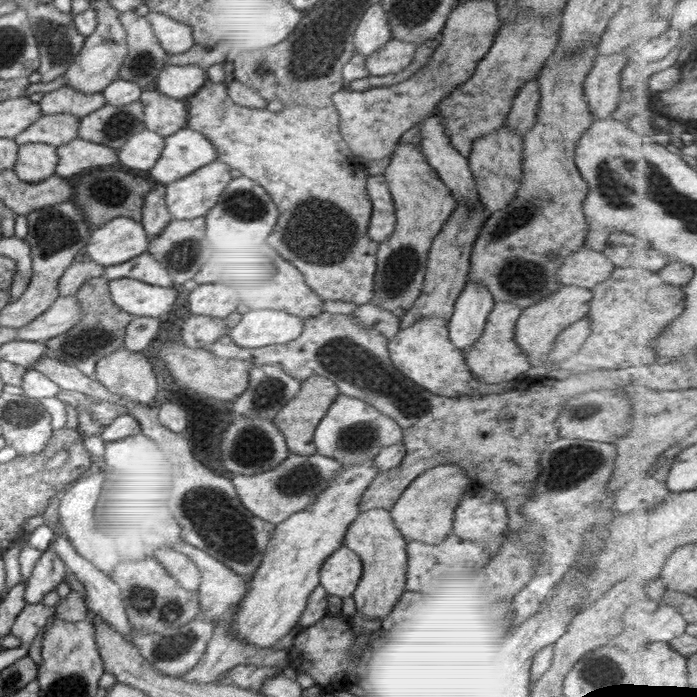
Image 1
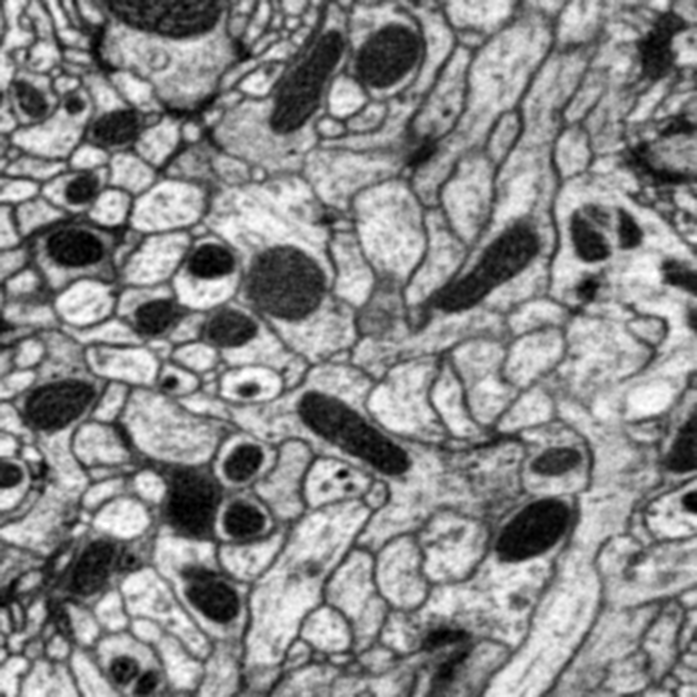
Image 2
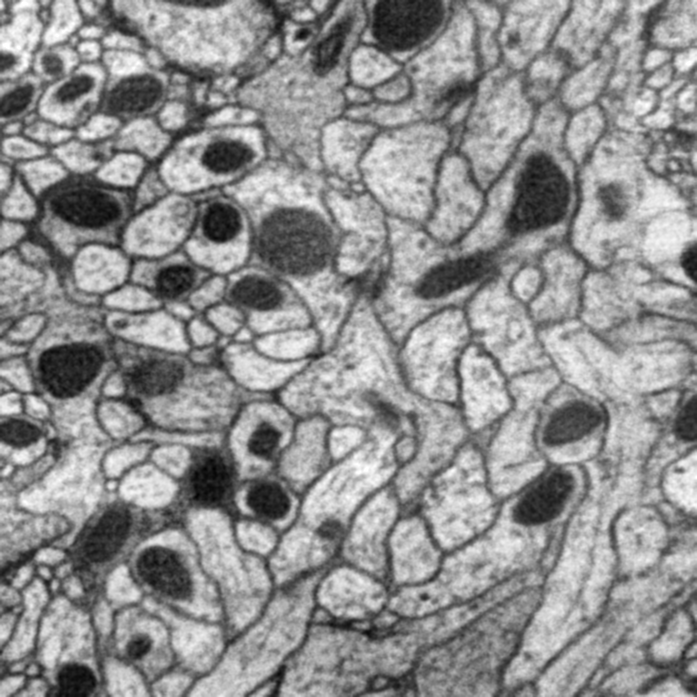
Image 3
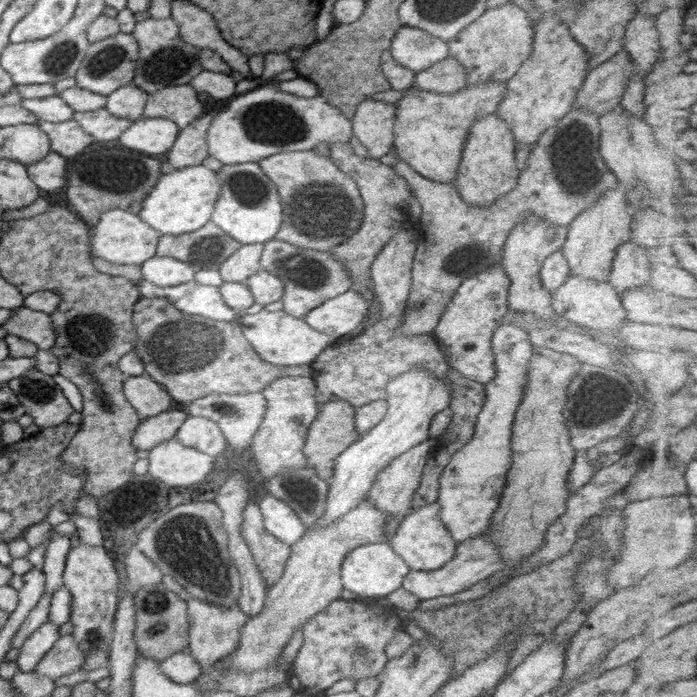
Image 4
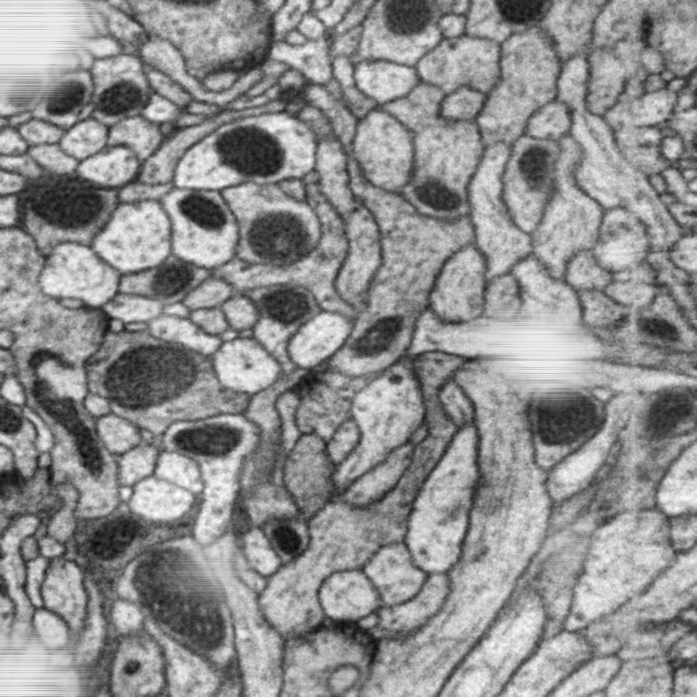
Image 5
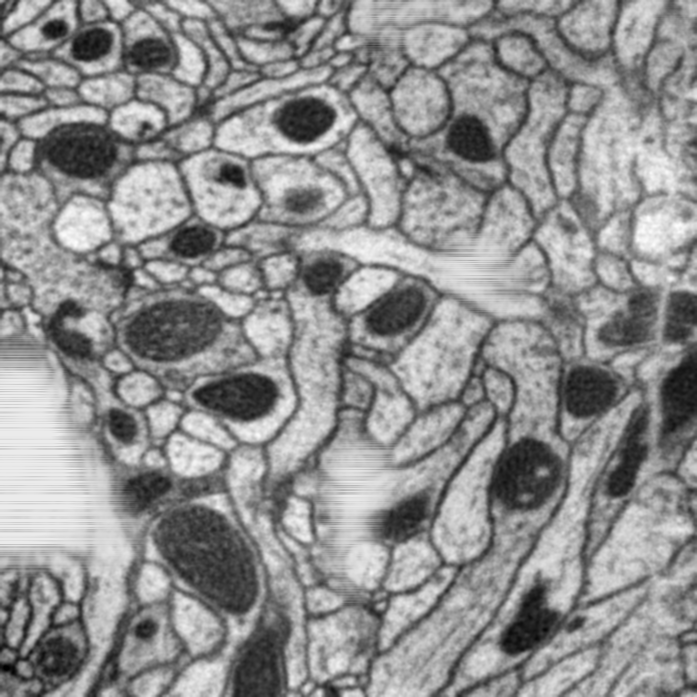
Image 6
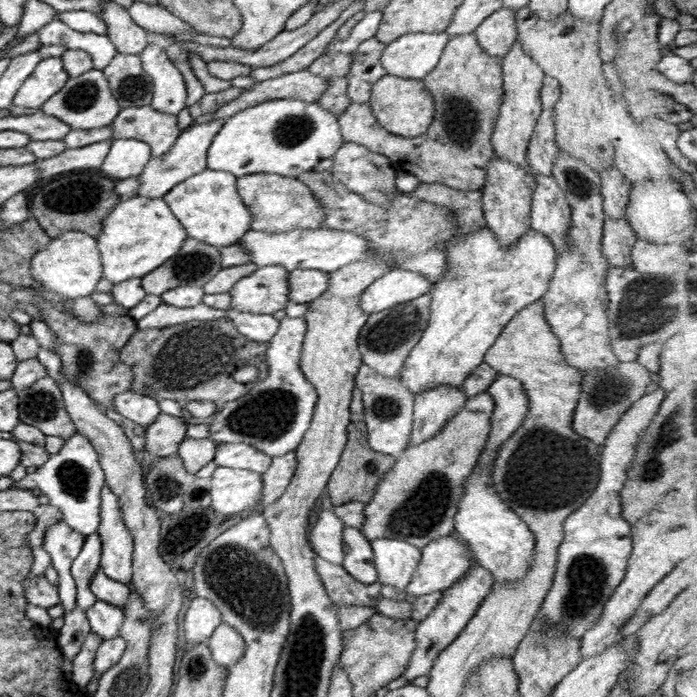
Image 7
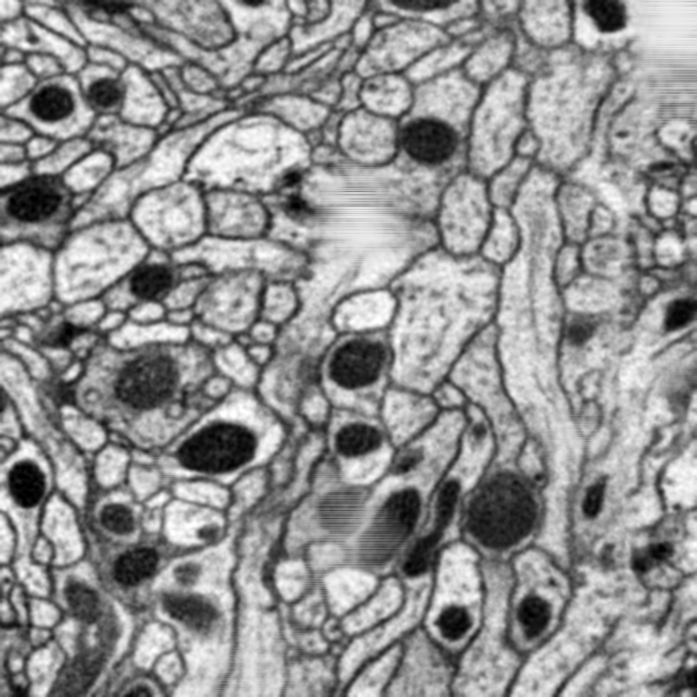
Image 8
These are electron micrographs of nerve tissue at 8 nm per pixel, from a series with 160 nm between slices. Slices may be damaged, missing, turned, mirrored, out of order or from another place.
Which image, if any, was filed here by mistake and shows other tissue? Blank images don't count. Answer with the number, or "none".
none

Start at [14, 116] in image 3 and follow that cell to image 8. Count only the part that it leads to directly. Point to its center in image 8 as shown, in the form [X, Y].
[13, 82]

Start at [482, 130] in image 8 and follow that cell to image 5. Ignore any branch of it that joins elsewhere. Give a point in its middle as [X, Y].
[500, 241]

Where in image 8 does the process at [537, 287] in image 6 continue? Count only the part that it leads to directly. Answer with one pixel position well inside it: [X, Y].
[445, 299]

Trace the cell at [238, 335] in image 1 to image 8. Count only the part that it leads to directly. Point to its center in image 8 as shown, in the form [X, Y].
[374, 310]

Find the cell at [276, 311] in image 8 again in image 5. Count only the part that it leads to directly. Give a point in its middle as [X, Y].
[242, 315]

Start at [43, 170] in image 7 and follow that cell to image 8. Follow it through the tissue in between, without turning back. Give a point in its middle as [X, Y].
[67, 153]

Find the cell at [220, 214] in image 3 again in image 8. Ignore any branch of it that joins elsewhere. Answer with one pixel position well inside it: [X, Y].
[172, 216]

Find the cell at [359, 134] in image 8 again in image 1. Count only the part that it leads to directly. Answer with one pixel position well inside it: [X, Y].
[422, 203]

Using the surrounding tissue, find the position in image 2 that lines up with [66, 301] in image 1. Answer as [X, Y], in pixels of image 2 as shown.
[41, 362]

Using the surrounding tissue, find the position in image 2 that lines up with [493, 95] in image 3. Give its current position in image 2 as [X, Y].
[473, 130]

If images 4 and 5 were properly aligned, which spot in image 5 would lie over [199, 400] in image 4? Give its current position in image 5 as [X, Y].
[171, 431]

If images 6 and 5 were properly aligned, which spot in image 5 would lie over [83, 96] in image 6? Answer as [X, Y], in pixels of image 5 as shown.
[55, 150]

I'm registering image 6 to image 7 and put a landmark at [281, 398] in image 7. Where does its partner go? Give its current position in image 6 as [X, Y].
[259, 381]

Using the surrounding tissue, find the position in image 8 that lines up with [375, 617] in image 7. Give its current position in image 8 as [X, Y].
[315, 649]

